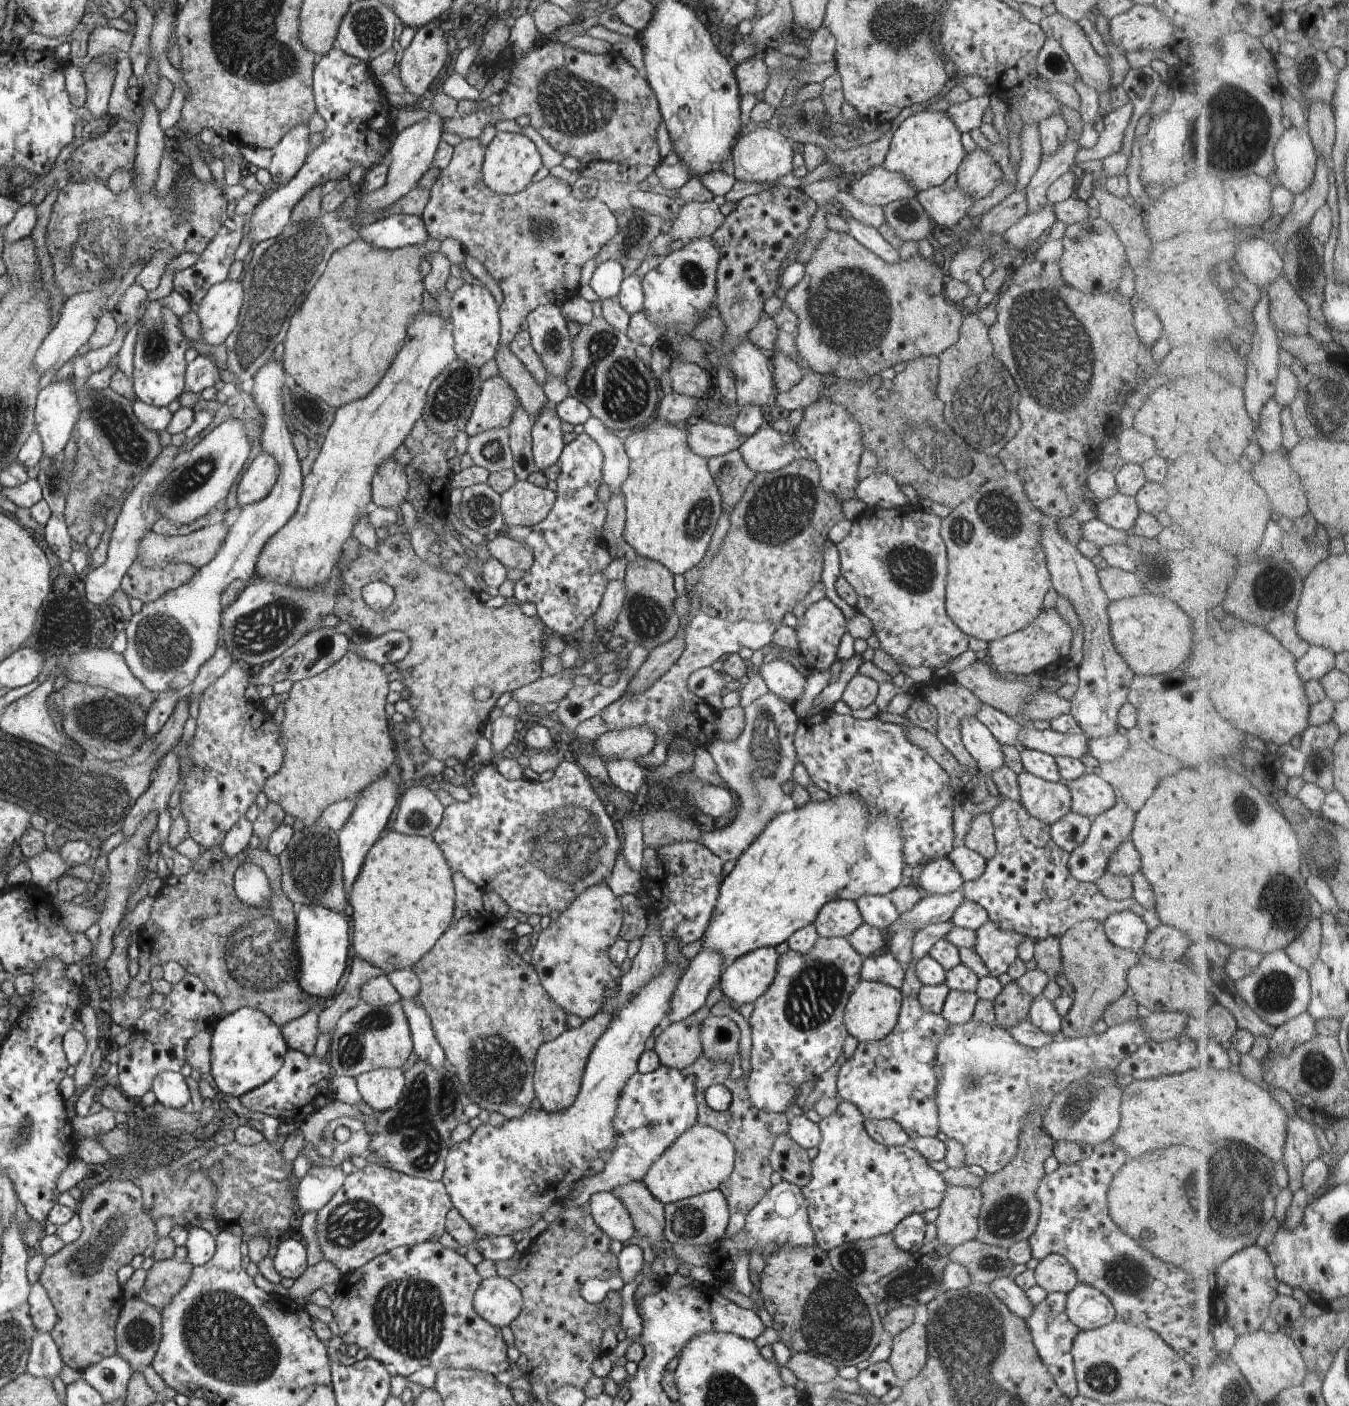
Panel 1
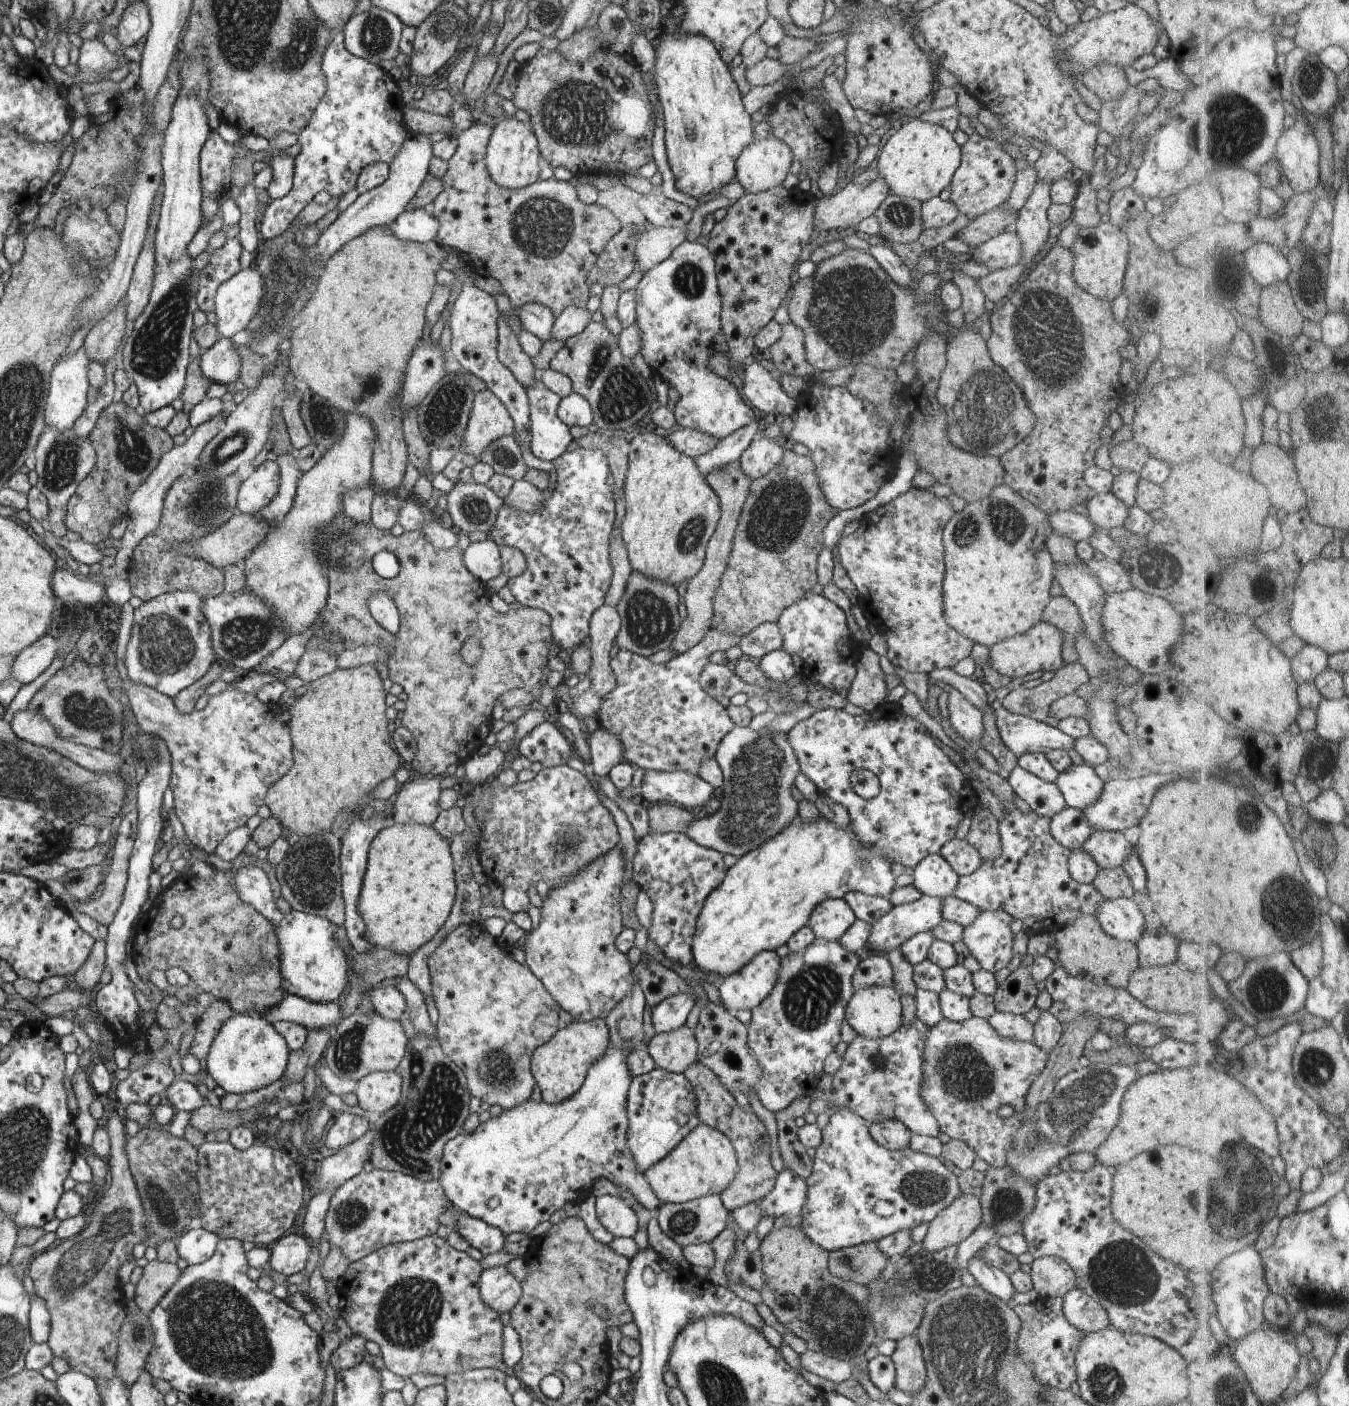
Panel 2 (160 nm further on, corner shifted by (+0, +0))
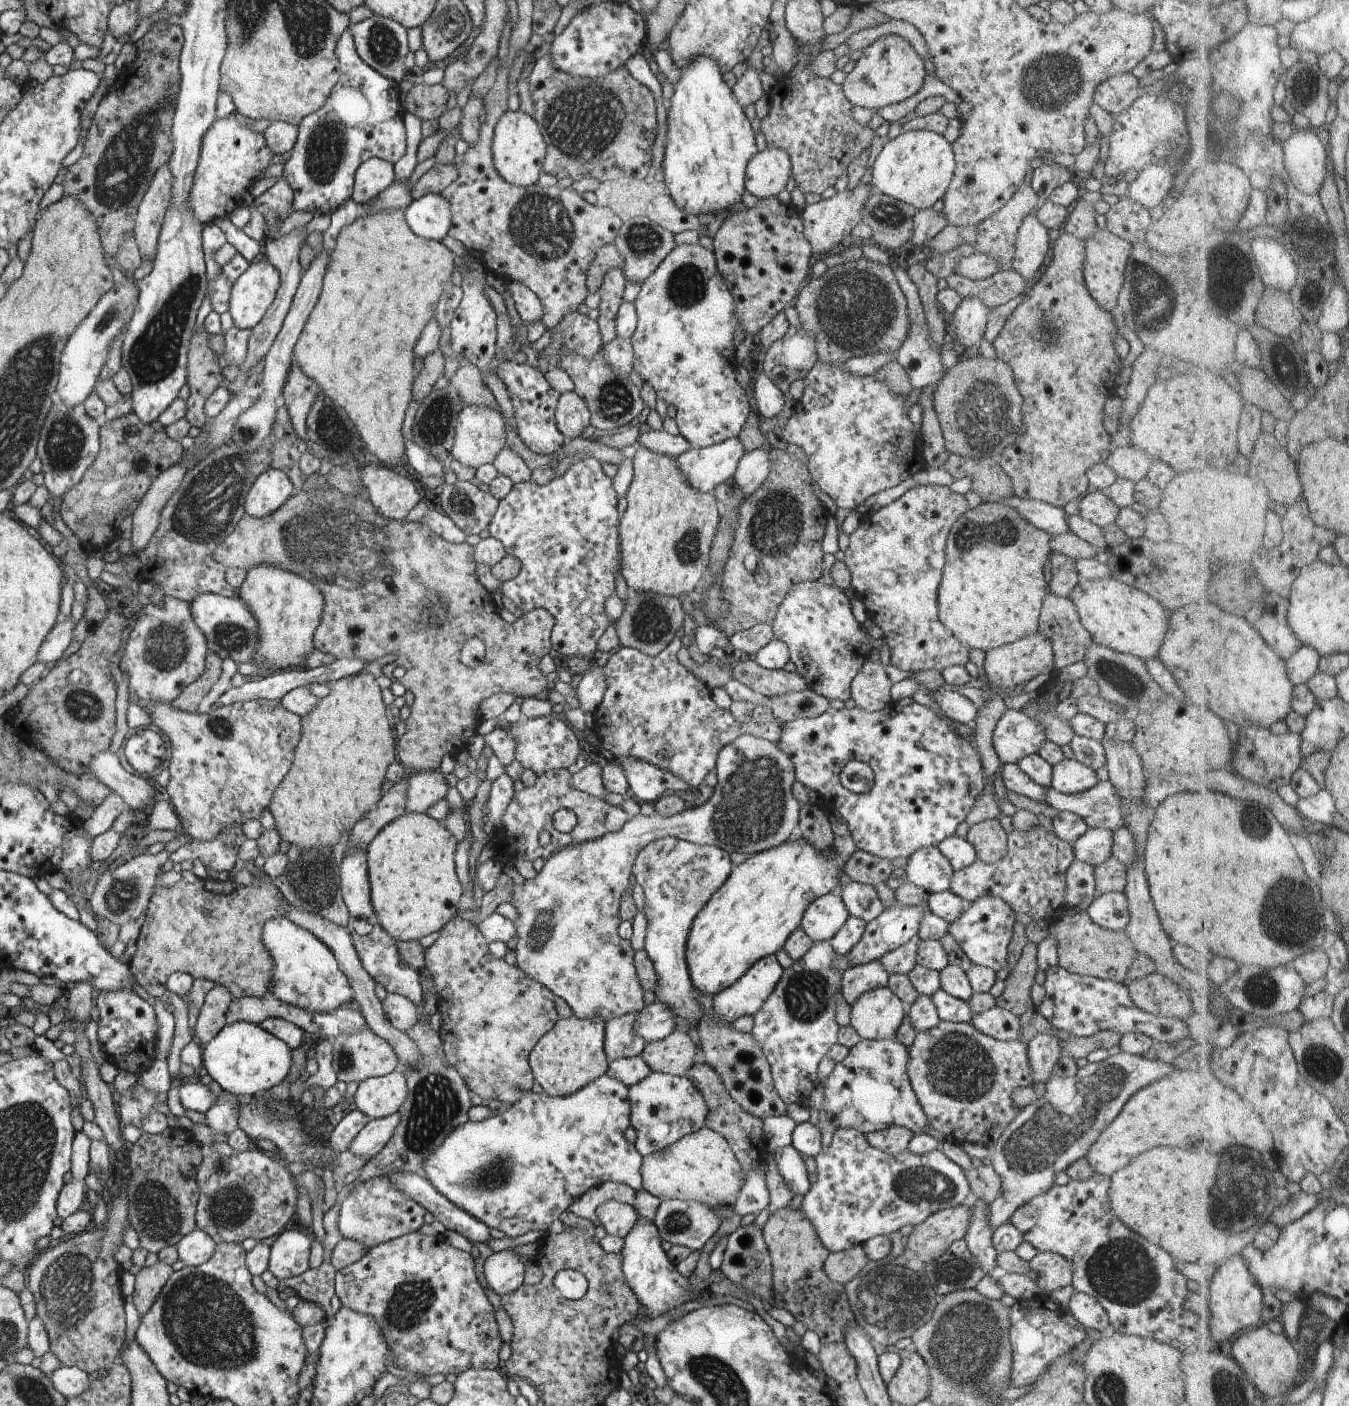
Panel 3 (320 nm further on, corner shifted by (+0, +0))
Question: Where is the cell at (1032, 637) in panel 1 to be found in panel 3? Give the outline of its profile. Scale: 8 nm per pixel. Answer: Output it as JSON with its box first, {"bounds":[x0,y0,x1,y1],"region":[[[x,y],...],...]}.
{"bounds":[984,633,1053,690],"region":[[[1042,633],[1021,638],[1016,642],[1001,646],[985,652],[984,672],[987,682],[993,690],[1002,688],[1015,688],[1018,684],[1029,682],[1040,674],[1052,674],[1053,670],[1053,646]]]}

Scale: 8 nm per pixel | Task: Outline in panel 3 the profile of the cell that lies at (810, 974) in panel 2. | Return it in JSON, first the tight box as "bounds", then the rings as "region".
{"bounds":[752,941,842,1105],"region":[[[830,941],[814,942],[812,948],[794,964],[783,969],[782,978],[778,981],[772,995],[754,1017],[752,1036],[766,1055],[771,1066],[774,1088],[786,1105],[791,1102],[804,1102],[820,1082],[817,1080],[818,1064],[822,1057],[837,1043],[839,1024],[836,1022],[837,994],[840,991],[842,973],[835,966],[835,950]]]}

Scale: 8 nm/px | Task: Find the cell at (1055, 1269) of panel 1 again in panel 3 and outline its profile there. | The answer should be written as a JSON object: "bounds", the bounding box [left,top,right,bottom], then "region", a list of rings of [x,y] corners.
{"bounds":[1029,1251,1073,1294],"region":[[[1038,1251],[1029,1261],[1031,1269],[1038,1274],[1037,1285],[1041,1293],[1050,1294],[1050,1291],[1071,1284],[1073,1266],[1070,1261],[1057,1252]]]}

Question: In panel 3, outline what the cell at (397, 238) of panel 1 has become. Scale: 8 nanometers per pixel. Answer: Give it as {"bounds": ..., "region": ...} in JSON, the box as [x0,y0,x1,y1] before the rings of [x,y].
{"bounds":[405,194,451,241],"region":[[[426,194],[405,208],[405,219],[418,236],[440,241],[449,234],[451,206],[440,194]]]}

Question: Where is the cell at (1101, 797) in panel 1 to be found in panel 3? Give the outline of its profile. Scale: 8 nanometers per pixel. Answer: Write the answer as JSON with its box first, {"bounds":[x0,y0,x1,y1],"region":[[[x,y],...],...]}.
{"bounds":[1051,757,1096,793],"region":[[[1064,757],[1051,765],[1051,786],[1063,793],[1077,793],[1096,786],[1096,771],[1078,760]]]}

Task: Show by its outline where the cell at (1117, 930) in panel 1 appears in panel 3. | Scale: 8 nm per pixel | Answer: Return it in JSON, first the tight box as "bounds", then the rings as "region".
{"bounds":[1086,892,1129,930],"region":[[[1124,892],[1097,894],[1086,911],[1093,923],[1110,930],[1125,930],[1129,921],[1128,901]]]}

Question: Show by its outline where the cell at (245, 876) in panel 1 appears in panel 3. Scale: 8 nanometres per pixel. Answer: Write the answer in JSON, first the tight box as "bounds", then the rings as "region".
{"bounds":[263,917,352,1013],"region":[[[286,917],[268,918],[268,923],[263,931],[263,944],[268,952],[271,952],[275,960],[274,976],[272,978],[272,996],[281,1000],[283,1003],[313,1012],[313,1013],[331,1013],[339,1006],[352,1002],[351,984],[348,984],[347,976],[339,968],[338,961],[334,953],[313,933],[302,926],[294,924]]]}

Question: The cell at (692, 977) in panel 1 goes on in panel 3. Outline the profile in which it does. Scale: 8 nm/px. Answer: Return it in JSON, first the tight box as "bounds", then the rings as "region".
{"bounds":[634,1000,676,1044],"region":[[[655,1000],[637,1012],[634,1032],[648,1044],[666,1038],[676,1026],[675,1014],[670,1007]]]}

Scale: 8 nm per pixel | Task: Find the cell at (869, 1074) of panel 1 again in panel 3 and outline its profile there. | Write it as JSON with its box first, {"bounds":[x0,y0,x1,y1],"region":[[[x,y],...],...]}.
{"bounds":[821,1038,932,1135],"region":[[[895,1038],[894,1039],[884,1039],[884,1040],[868,1040],[868,1039],[861,1039],[855,1047],[849,1049],[848,1056],[837,1062],[835,1064],[834,1069],[829,1074],[827,1079],[821,1083],[823,1087],[825,1099],[823,1101],[823,1108],[827,1113],[827,1118],[830,1119],[836,1129],[856,1129],[860,1132],[863,1132],[865,1135],[867,1133],[871,1133],[874,1131],[879,1131],[880,1129],[888,1128],[890,1125],[900,1125],[904,1126],[904,1128],[908,1128],[909,1131],[912,1131],[913,1134],[920,1134],[924,1133],[924,1130],[927,1128],[932,1128],[931,1124],[928,1122],[927,1117],[918,1102],[915,1090],[912,1088],[909,1074],[907,1071],[908,1068],[908,1057],[909,1057],[909,1049],[905,1047],[901,1042],[898,1042]]]}

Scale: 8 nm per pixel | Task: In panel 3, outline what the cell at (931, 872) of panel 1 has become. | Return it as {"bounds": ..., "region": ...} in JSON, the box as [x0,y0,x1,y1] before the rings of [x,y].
{"bounds":[904,846,953,894],"region":[[[927,846],[907,858],[904,877],[931,894],[949,890],[953,871],[938,847]]]}

